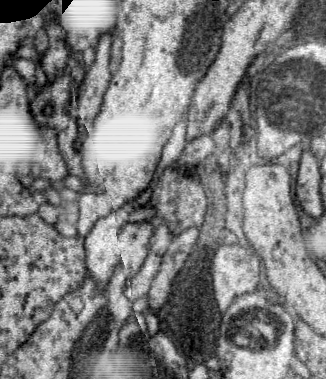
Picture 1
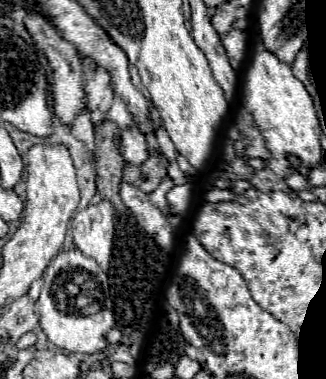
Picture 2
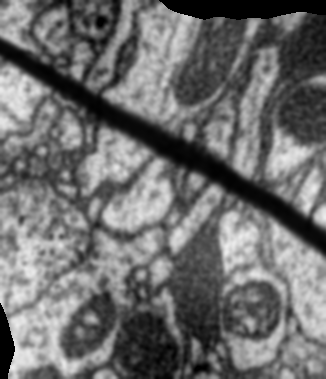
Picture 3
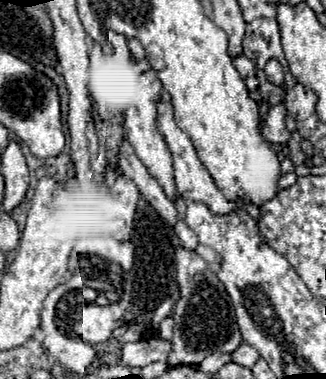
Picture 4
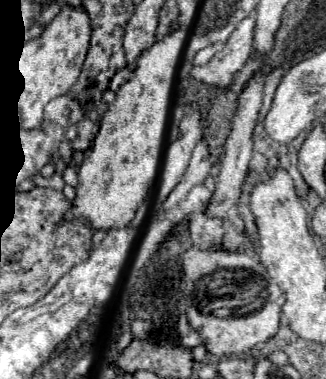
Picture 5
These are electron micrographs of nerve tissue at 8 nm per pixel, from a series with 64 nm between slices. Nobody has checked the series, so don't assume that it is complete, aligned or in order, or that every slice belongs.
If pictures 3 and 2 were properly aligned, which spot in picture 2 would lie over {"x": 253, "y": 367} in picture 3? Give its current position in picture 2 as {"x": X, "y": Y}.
{"x": 67, "y": 344}

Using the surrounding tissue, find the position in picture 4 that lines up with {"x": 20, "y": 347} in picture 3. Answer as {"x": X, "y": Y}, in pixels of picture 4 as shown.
{"x": 317, "y": 336}

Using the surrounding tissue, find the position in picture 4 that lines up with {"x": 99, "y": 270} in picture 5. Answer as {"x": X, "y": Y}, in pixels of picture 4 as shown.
{"x": 258, "y": 253}

